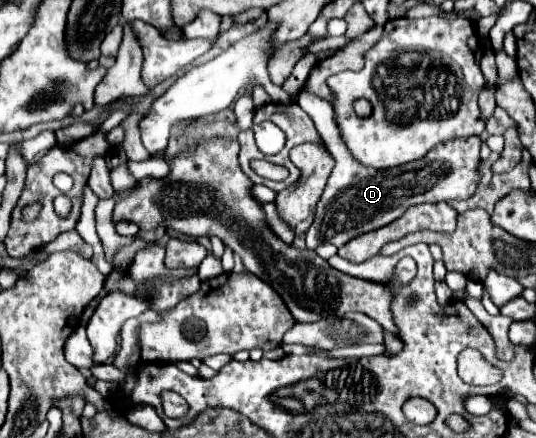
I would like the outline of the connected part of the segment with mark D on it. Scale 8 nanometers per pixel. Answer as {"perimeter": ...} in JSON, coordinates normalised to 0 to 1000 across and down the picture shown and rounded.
{"perimeter":[[[560,208],[556,240],[582,267],[593,304],[608,322],[608,340],[627,363],[623,390],[608,418],[608,432],[593,459],[590,495],[571,527],[571,564],[586,573],[601,555],[623,555],[631,564],[646,559],[653,546],[709,523],[735,500],[743,500],[761,473],[784,463],[817,463],[843,454],[873,454],[892,422],[892,368],[896,368],[896,317],[843,317],[813,331],[795,358],[735,381],[735,386],[694,386],[668,377],[646,331],[634,322],[627,281],[619,267],[619,244],[590,212]]]}

